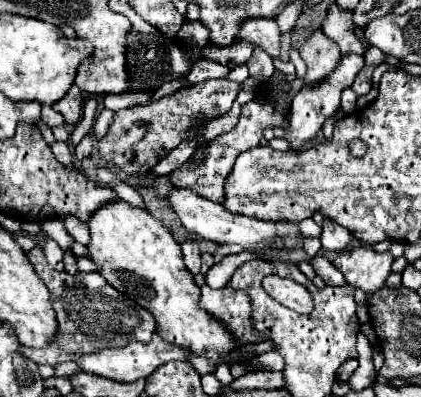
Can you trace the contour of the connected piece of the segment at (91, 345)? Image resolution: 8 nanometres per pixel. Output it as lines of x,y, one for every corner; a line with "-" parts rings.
33,247
29,251
29,261
35,267
35,273
43,279
51,293
51,305
57,317
57,333
53,341
43,349
31,349
19,345
19,353
29,357
39,365
59,365
63,361
75,361
83,353
99,353
107,347
123,347
135,341
149,341
155,331
155,317
139,305
119,305
119,291
103,281
99,273
77,273
69,275
67,271
55,271
47,263
43,249

